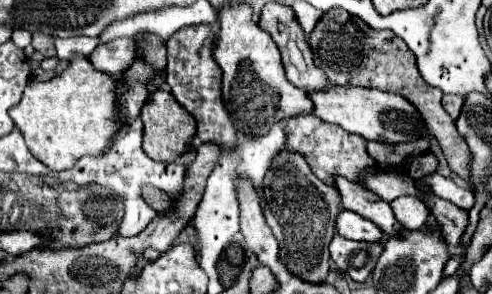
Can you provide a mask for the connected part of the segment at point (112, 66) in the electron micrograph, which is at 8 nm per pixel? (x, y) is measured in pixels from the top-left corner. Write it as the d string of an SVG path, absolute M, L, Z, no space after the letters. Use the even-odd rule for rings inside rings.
M116 38L108 44L102 44L98 46L92 54L90 54L90 60L92 64L106 72L106 74L112 74L112 76L124 76L134 60L140 60L142 54L138 52L138 44L132 40L132 38Z

